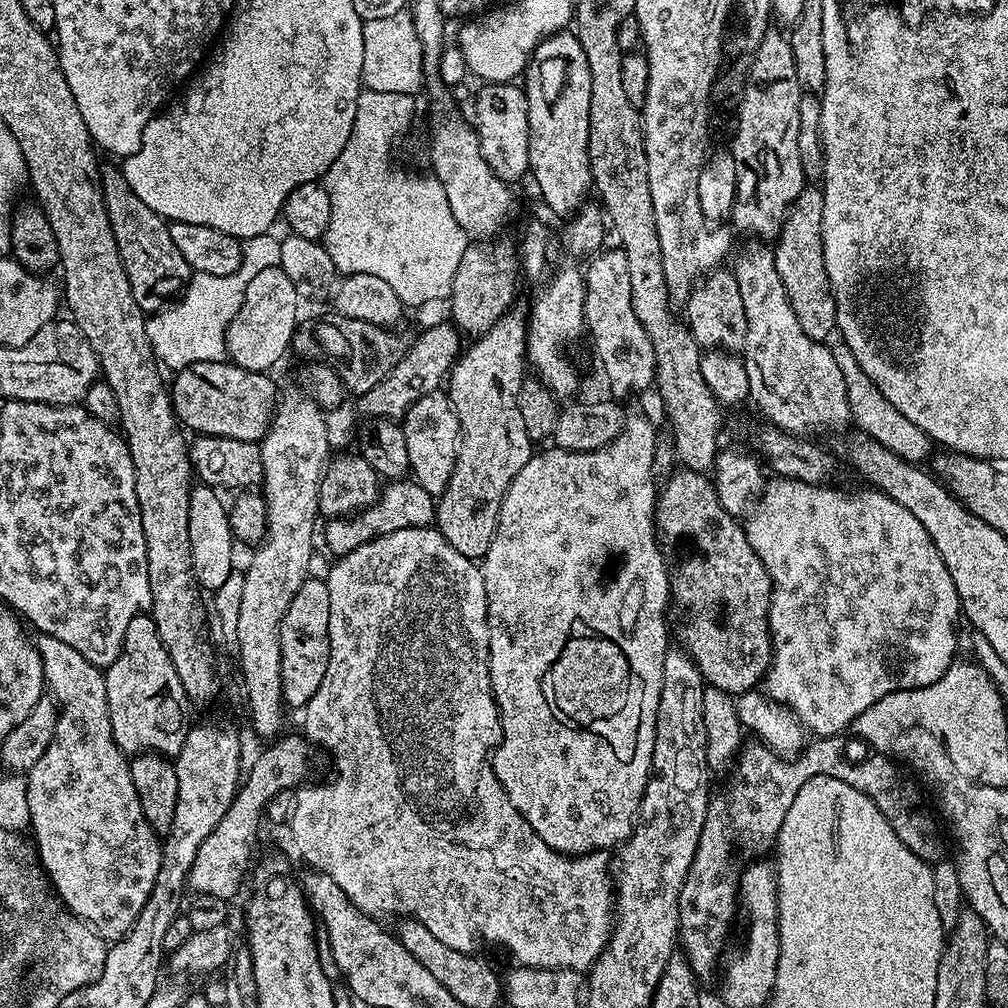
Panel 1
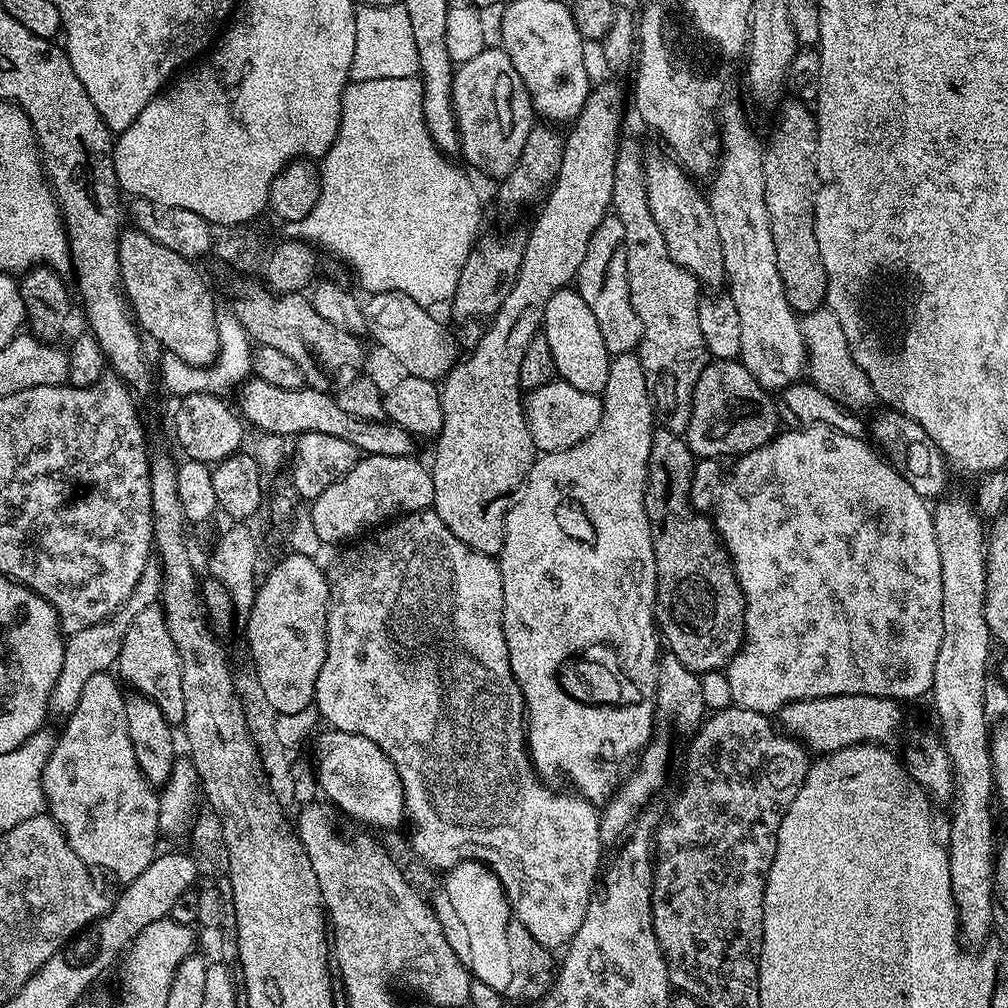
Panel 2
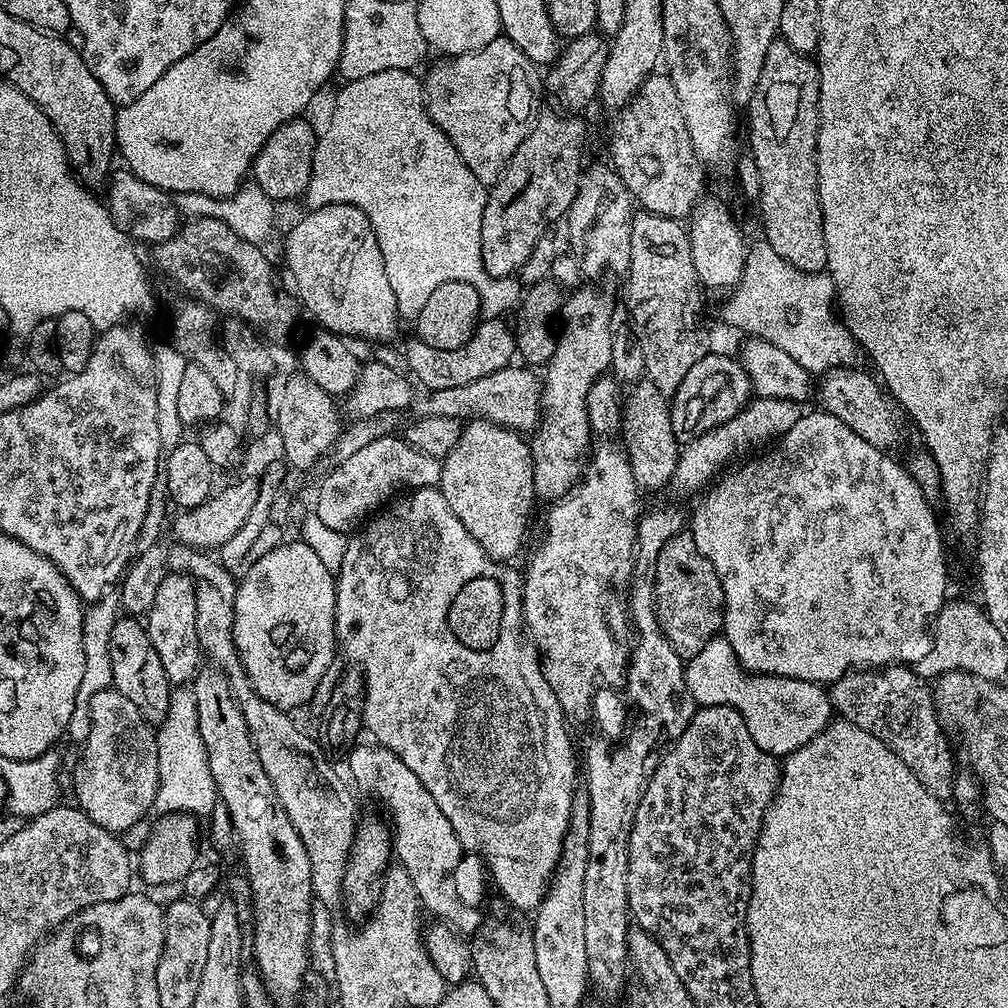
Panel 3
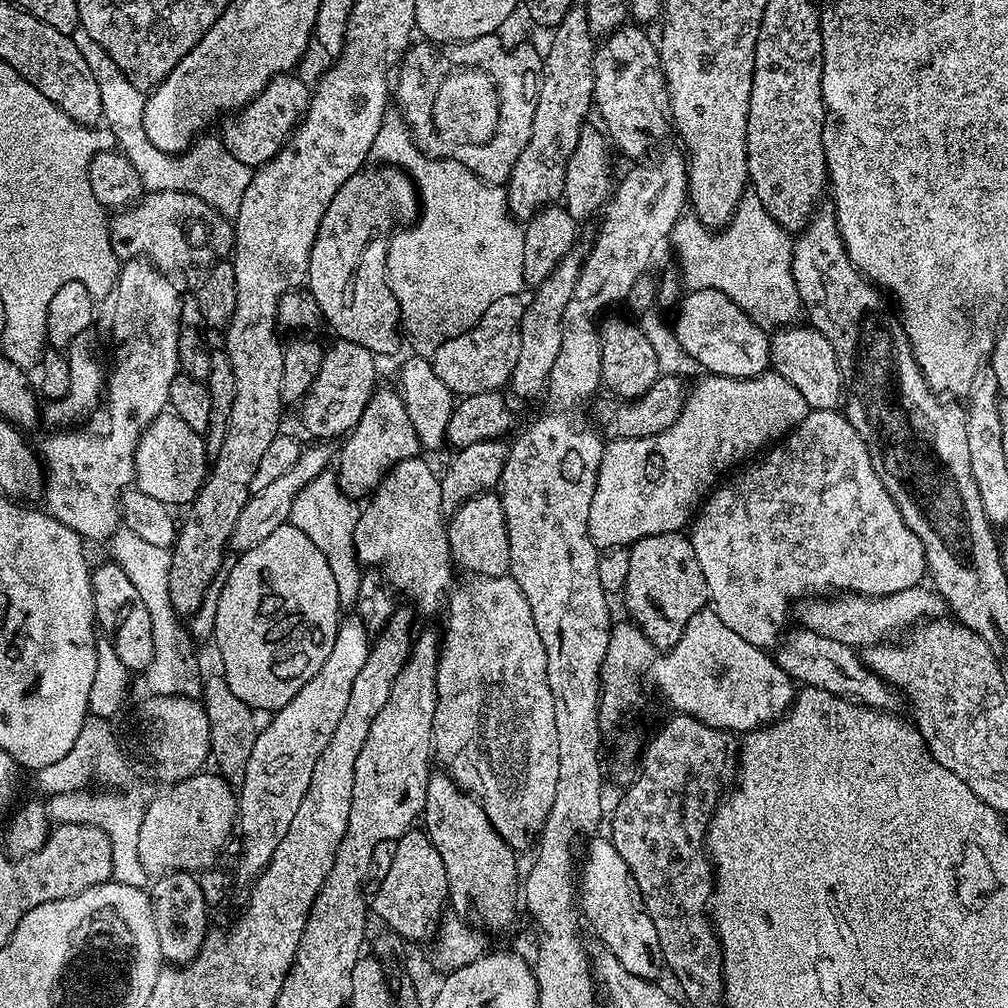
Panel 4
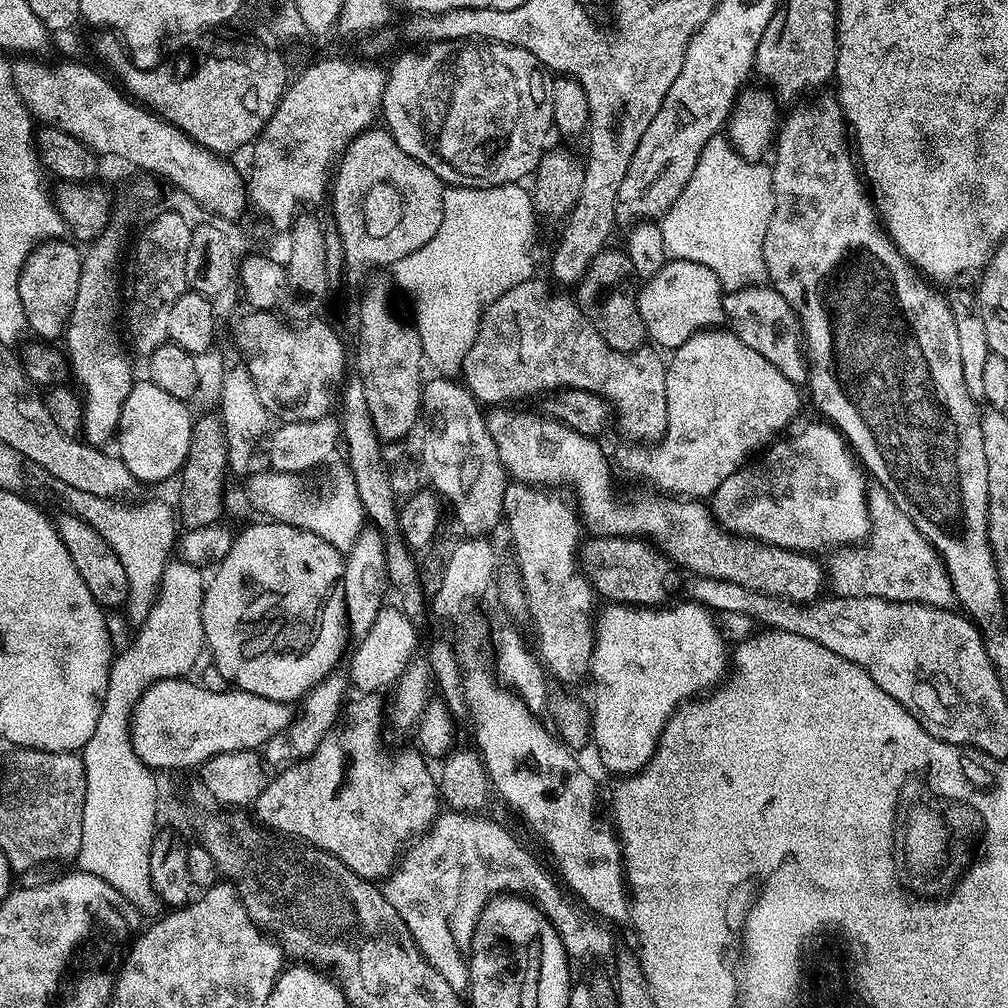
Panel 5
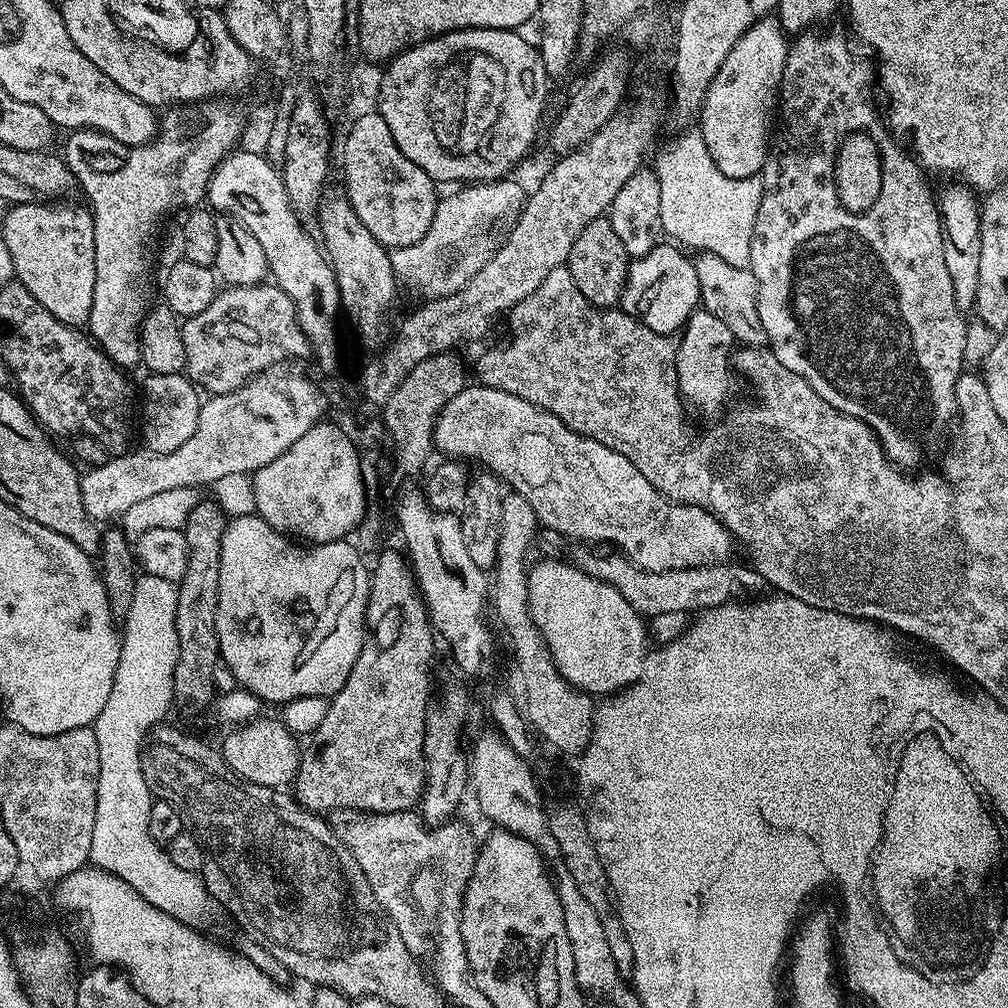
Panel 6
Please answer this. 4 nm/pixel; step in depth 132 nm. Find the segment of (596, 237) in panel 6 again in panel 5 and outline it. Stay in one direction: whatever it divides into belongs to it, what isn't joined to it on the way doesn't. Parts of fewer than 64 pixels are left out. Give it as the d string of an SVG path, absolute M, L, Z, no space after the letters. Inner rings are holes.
M609 246L590 262L586 274L574 288L574 299L580 312L592 323L594 330L610 346L619 352L634 352L645 347L646 333L642 314L638 310L634 297L638 284L634 279L630 258L624 250Z

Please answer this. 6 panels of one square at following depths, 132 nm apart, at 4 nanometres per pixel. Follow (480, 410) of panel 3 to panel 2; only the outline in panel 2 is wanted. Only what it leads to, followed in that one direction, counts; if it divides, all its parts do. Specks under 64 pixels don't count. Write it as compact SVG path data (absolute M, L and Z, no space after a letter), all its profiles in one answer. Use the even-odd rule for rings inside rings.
M561 378L531 389L524 400L524 417L530 426L530 438L534 442L537 453L569 449L570 446L577 445L582 439L592 434L598 422L601 421L602 404L603 399L599 395L582 392Z

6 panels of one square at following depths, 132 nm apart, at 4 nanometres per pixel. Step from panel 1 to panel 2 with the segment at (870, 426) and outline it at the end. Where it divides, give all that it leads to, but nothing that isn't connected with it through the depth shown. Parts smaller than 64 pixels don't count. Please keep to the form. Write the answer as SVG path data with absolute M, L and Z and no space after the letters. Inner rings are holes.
M821 306L814 312L803 313L800 329L804 335L804 345L808 347L807 375L811 383L815 384L818 390L822 390L822 394L834 398L834 402L849 410L868 408L877 403L876 391L870 386L870 378L866 378L862 366L858 366L858 362L854 362L850 354L846 334L842 331L842 322L834 318L827 306Z

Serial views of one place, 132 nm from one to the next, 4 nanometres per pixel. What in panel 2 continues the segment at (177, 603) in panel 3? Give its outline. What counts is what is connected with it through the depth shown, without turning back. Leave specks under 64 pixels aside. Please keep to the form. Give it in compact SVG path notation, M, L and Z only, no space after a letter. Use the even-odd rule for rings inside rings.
M154 603L142 614L132 619L126 630L126 638L122 642L118 661L118 676L125 685L128 684L139 695L150 698L162 710L162 714L173 726L184 723L184 699L182 698L182 662L178 658L178 650L174 646L174 638L167 626L164 609Z

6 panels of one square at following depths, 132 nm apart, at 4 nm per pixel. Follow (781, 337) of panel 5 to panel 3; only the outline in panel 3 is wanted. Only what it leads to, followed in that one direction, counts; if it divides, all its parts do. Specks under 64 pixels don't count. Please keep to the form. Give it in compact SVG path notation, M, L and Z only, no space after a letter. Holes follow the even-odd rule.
M845 366L823 373L818 380L819 407L834 414L834 418L839 418L841 422L846 422L846 426L850 426L858 438L866 438L870 446L893 450L899 446L900 431L904 428L900 422L902 412L882 387L881 381L871 371L868 372L863 372L860 366Z

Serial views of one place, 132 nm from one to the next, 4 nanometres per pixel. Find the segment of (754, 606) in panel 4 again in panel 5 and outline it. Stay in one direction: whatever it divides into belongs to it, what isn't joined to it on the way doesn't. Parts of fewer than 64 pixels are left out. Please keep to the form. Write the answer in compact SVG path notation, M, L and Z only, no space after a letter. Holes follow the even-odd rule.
M827 422L819 423L810 425L789 440L777 439L763 453L765 456L761 464L737 469L718 486L710 497L710 507L721 528L757 544L805 554L827 553L829 550L860 546L867 541L872 527L868 516L869 481L839 430Z

